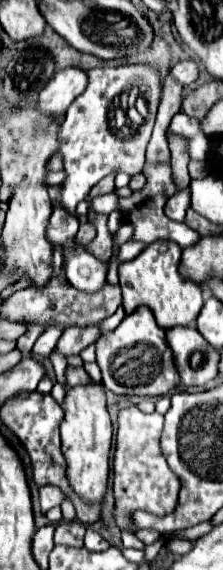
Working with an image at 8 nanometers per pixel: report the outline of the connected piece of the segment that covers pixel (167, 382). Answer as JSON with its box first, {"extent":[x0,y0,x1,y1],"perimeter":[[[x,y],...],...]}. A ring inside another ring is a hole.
{"extent":[96,306,180,396],"perimeter":[[[138,306],[114,332],[96,340],[96,362],[102,370],[102,384],[120,396],[164,396],[180,382],[166,332],[160,330],[148,306]]]}

